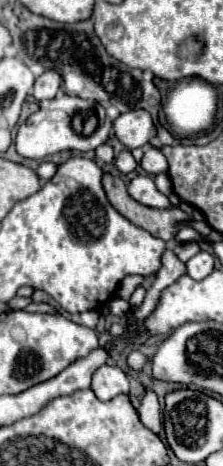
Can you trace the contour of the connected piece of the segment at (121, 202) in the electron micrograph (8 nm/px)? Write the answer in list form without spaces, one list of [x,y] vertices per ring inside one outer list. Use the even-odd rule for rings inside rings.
[[[104,174],[102,184],[108,194],[110,204],[124,218],[128,218],[132,224],[136,224],[138,228],[144,228],[146,232],[150,232],[152,236],[156,236],[164,242],[174,240],[178,230],[184,226],[184,222],[190,220],[190,216],[182,208],[156,210],[156,208],[148,208],[148,206],[138,204],[134,198],[130,198],[130,194],[126,192],[126,184],[120,178]]]

